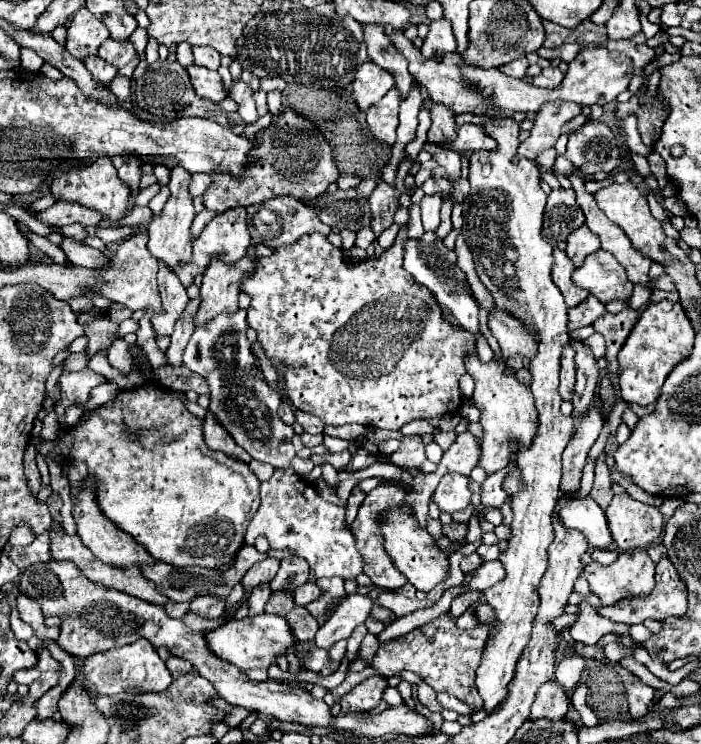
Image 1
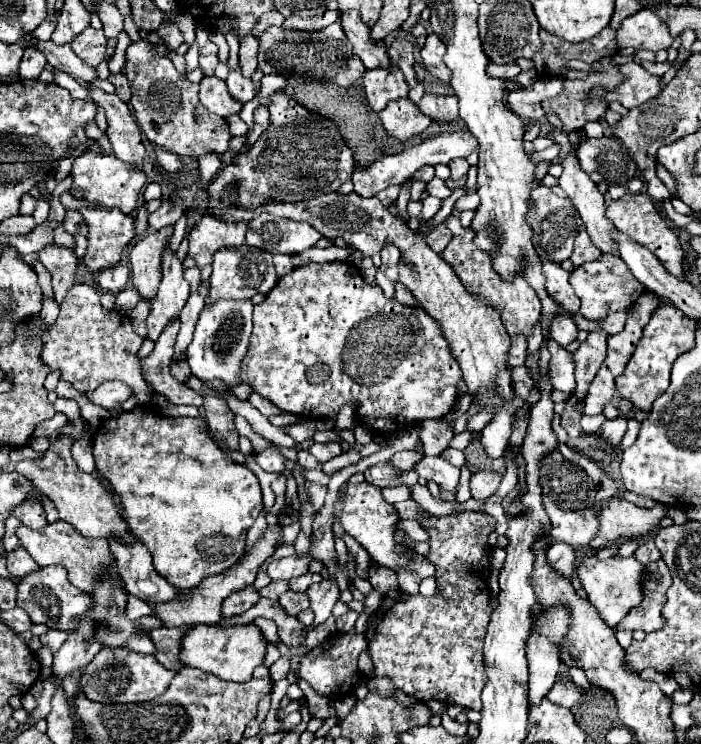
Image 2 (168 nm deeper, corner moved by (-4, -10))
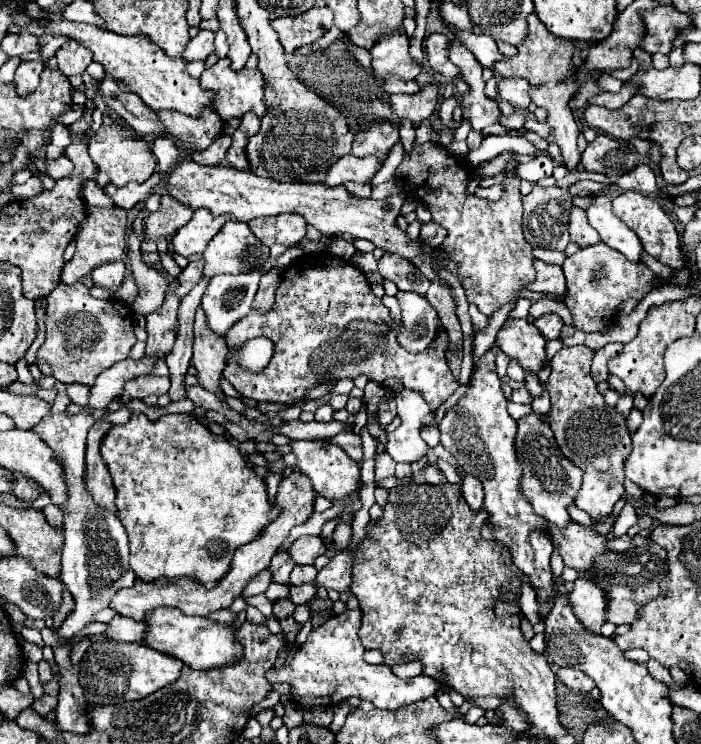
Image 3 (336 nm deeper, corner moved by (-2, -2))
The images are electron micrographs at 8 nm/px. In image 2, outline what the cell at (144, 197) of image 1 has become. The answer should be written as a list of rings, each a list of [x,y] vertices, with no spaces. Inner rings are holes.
[[[81,207],[85,225],[89,227],[87,235],[87,253],[81,259],[89,273],[115,267],[121,261],[123,249],[135,235],[133,217],[105,207]]]

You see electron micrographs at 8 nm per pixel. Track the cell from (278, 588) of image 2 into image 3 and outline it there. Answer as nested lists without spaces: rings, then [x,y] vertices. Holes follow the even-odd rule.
[[[281,551],[277,553],[273,559],[271,559],[271,581],[273,583],[279,583],[279,585],[289,585],[289,573],[293,571],[295,567],[295,561],[287,555],[287,551]]]

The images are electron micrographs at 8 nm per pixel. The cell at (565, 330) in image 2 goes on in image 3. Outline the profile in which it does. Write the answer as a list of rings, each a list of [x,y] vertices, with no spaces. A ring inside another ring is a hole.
[[[551,313],[551,315],[543,315],[543,317],[535,319],[533,325],[545,335],[545,339],[557,339],[561,335],[561,329],[563,329],[565,323],[559,315]]]

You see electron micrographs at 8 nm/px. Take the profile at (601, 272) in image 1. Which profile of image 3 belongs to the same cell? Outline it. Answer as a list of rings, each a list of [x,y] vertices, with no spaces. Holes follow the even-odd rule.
[[[597,243],[579,249],[575,255],[567,257],[563,263],[563,273],[567,279],[565,305],[573,315],[573,325],[581,331],[603,331],[613,321],[615,309],[625,299],[643,299],[655,285],[655,275],[643,263],[631,263],[619,255],[619,251]]]

